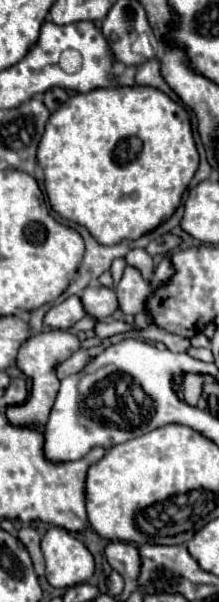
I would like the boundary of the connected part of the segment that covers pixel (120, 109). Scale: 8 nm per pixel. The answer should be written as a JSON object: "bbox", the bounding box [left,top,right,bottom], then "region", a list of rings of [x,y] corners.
{"bbox":[37,86,199,246],"region":[[[113,86],[113,88],[95,88],[87,94],[75,94],[55,114],[51,114],[47,128],[45,128],[45,134],[39,142],[37,162],[45,170],[45,190],[47,190],[51,208],[59,216],[85,226],[99,244],[111,246],[111,244],[119,244],[123,240],[137,240],[143,234],[155,230],[165,220],[169,220],[169,216],[173,216],[173,212],[181,204],[183,192],[187,190],[187,186],[189,186],[189,182],[199,166],[199,152],[195,146],[195,138],[193,138],[191,118],[181,104],[173,102],[165,92],[161,92],[159,88],[153,88],[153,86]]]}

